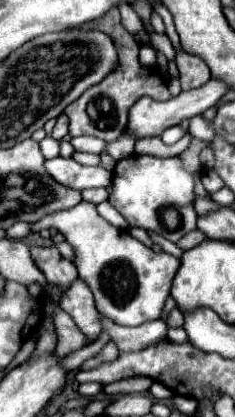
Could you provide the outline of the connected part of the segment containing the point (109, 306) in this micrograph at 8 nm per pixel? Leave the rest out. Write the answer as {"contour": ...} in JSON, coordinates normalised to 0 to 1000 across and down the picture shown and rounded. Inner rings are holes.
{"contour":[[[340,484],[298,504],[187,518],[136,537],[136,559],[217,547],[272,561],[281,580],[315,595],[306,628],[340,671],[357,671],[391,695],[409,743],[426,753],[511,782],[596,782],[681,763],[698,724],[723,705],[732,667],[766,638],[766,619],[740,619],[706,604],[664,609],[647,595],[621,595],[536,552],[502,552],[426,523],[409,494],[383,484]]]}

